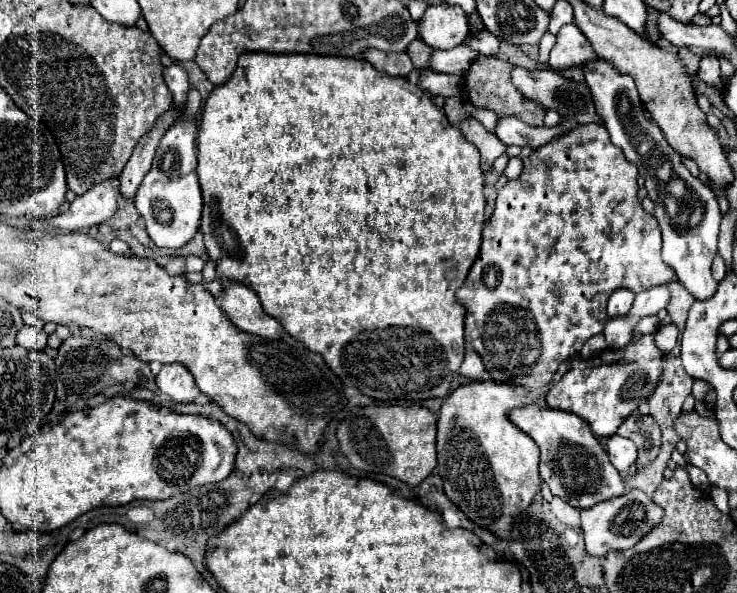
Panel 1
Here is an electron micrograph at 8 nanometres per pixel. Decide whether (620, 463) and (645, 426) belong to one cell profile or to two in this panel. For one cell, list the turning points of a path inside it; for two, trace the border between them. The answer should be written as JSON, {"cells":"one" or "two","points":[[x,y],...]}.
{"cells":"two","points":[[616,434],[621,435],[621,437],[626,437],[627,439],[630,439],[637,446],[638,457],[636,460],[636,466]]}

